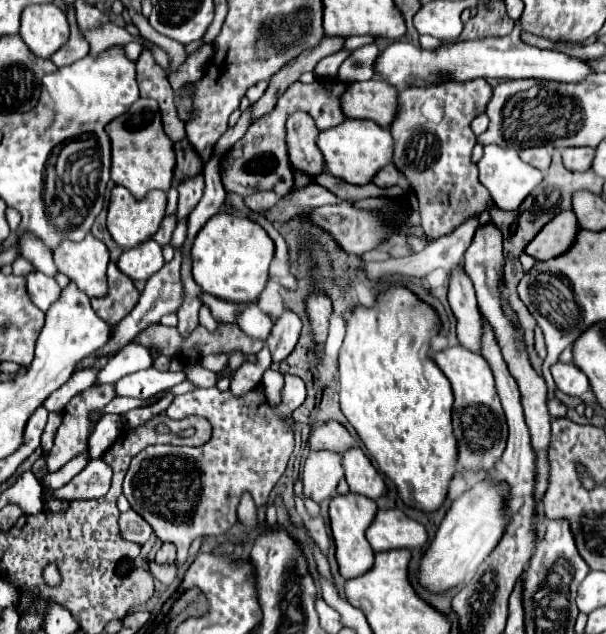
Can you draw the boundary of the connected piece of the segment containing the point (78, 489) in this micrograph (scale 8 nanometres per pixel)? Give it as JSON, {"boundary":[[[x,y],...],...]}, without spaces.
{"boundary":[[[89,460],[89,464],[71,478],[69,484],[65,484],[59,490],[43,492],[43,504],[49,500],[49,496],[59,500],[89,500],[89,498],[103,498],[109,492],[111,486],[111,466],[97,460]]]}

